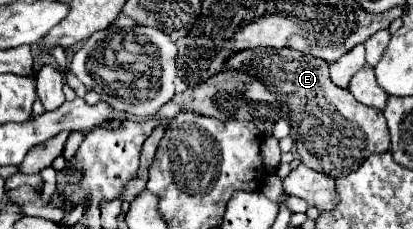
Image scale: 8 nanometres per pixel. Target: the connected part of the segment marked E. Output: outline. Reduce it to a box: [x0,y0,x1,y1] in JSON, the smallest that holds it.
[173,47,389,179]

